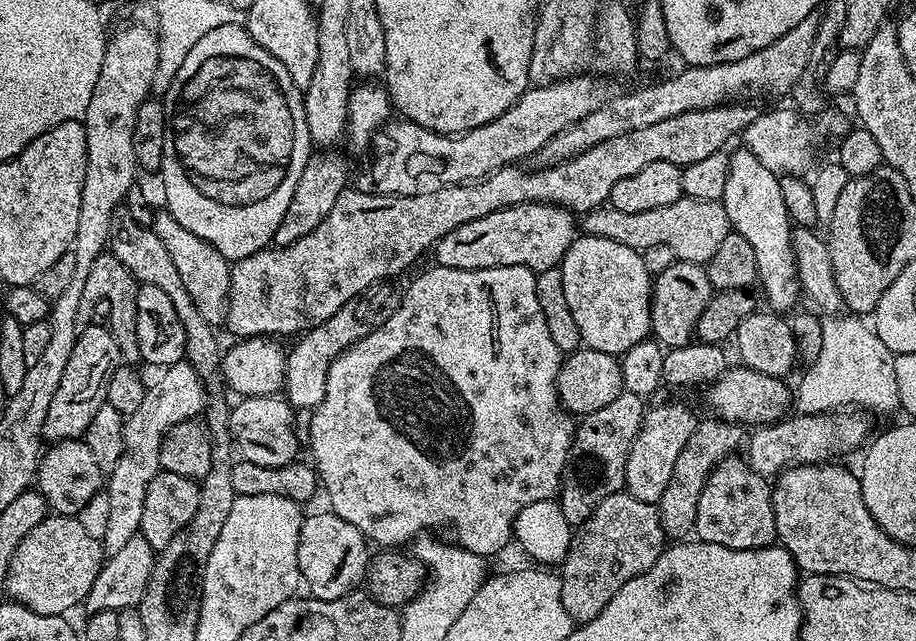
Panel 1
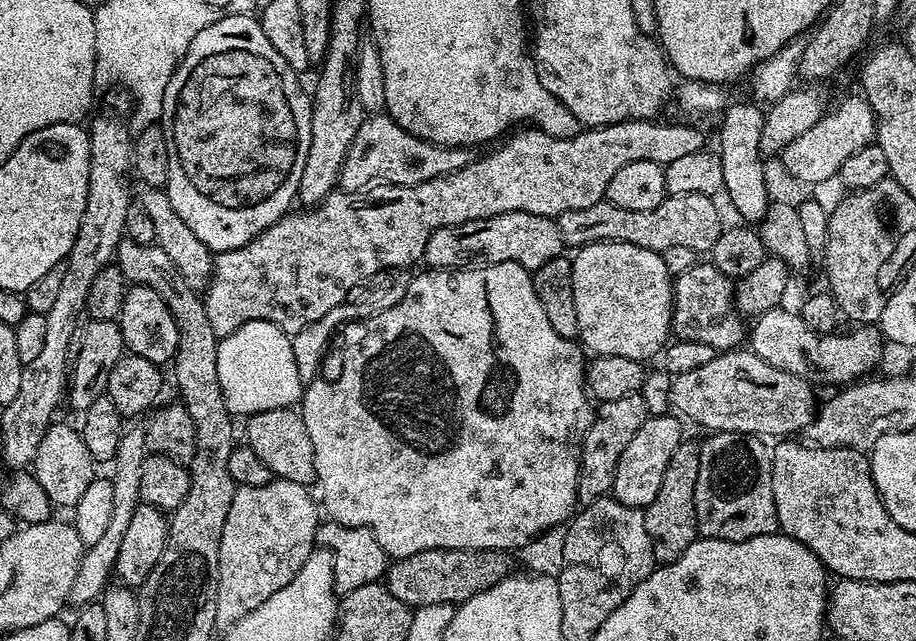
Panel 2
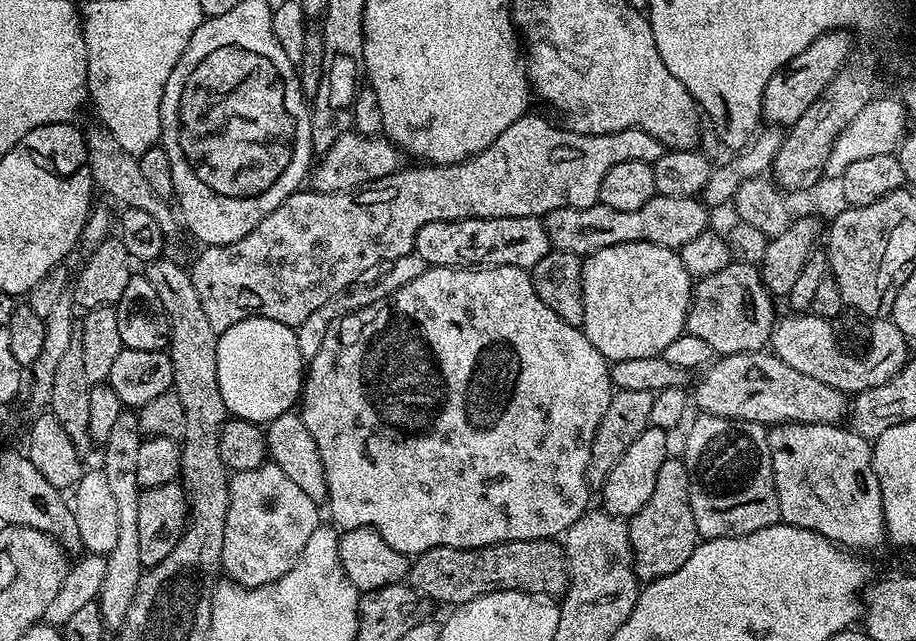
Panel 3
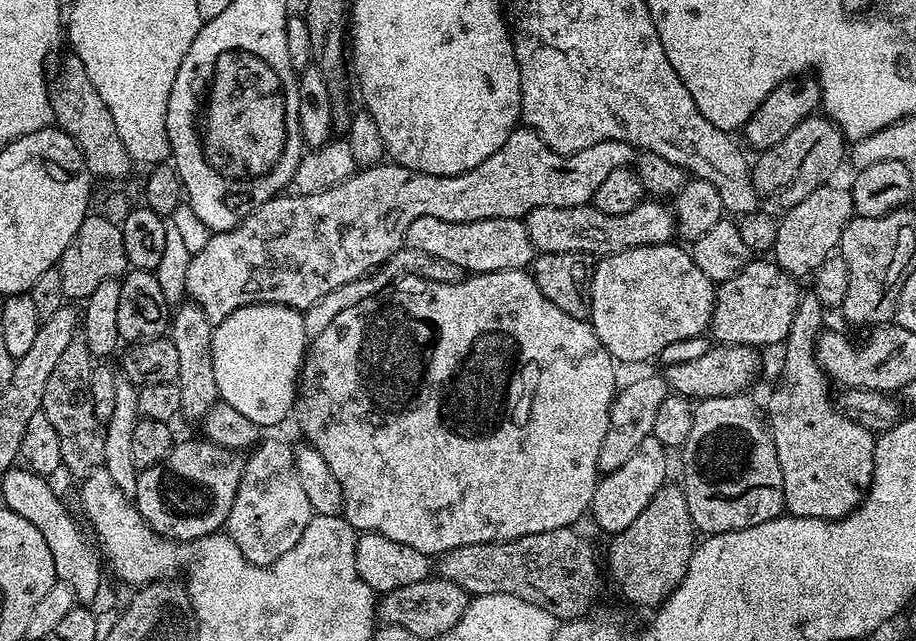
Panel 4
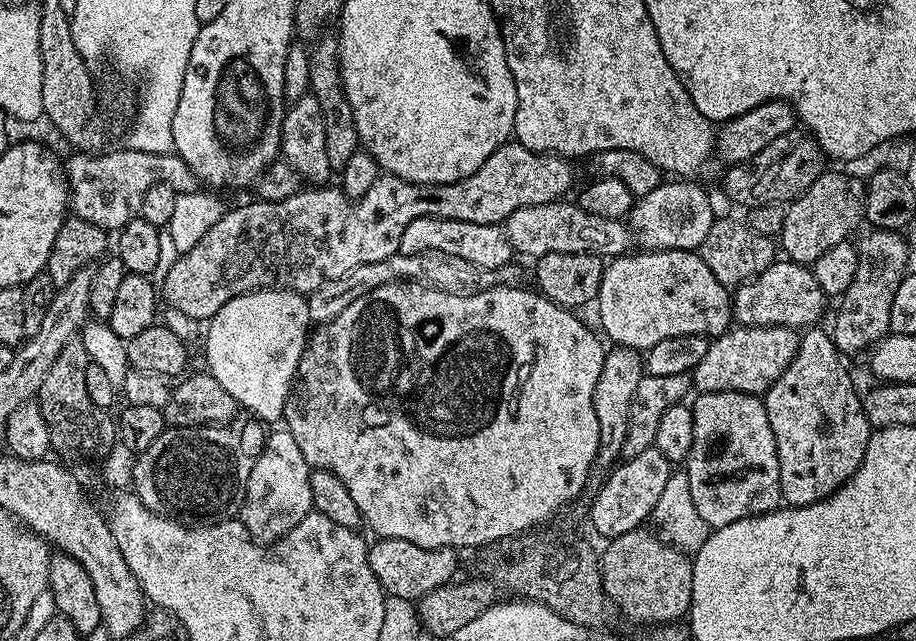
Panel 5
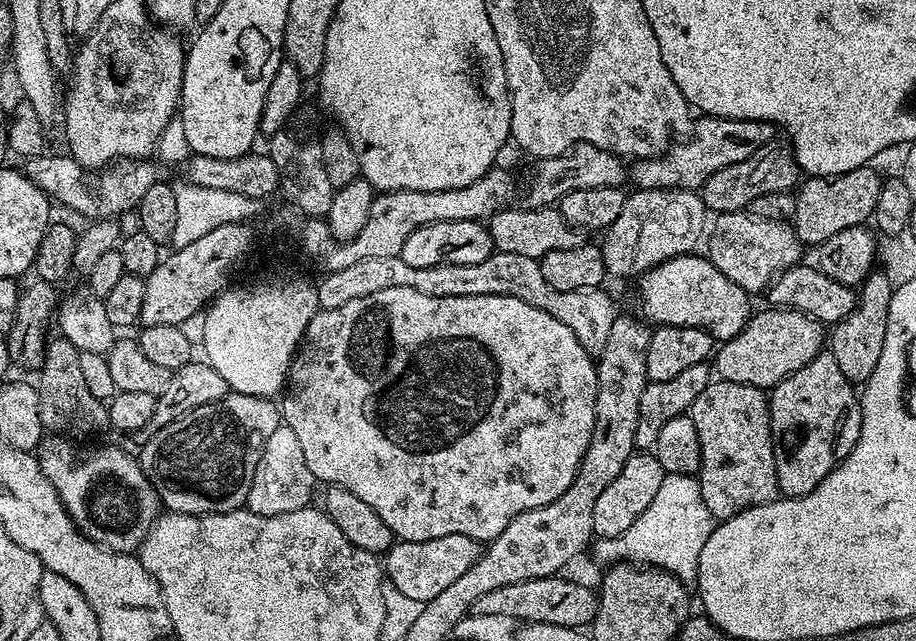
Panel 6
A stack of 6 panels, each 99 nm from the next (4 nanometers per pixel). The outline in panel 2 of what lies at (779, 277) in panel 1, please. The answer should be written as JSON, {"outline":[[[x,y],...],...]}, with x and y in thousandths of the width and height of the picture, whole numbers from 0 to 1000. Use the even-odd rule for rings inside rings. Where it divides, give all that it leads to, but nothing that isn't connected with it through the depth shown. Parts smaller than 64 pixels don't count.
{"outline":[[[816,161],[794,164],[789,176],[790,195],[786,200],[784,242],[788,253],[789,298],[795,300],[795,312],[799,317],[800,328],[812,342],[809,345],[829,346],[838,331],[841,317],[838,287],[830,276],[830,217],[835,176],[824,161]]]}

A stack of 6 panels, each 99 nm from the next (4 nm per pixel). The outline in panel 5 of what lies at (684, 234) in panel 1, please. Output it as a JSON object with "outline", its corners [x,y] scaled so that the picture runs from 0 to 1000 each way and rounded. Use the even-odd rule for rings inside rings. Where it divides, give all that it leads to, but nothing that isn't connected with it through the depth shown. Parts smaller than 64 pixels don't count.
{"outline":[[[619,310],[602,312],[595,318],[570,321],[570,328],[561,328],[548,354],[555,367],[560,395],[580,402],[588,402],[596,396],[648,396],[656,402],[680,399],[692,381],[692,362],[681,343],[670,340],[653,340],[653,334],[640,334],[632,317],[619,318]]]}

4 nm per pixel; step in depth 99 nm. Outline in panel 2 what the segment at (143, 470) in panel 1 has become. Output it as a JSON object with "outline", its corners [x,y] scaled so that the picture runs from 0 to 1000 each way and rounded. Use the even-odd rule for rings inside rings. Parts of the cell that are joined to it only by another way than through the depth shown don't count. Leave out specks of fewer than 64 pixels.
{"outline":[[[141,666],[131,683],[131,694],[124,719],[127,732],[120,738],[122,750],[120,816],[117,817],[111,839],[107,839],[107,846],[97,849],[92,856],[92,869],[85,883],[85,897],[81,902],[81,914],[76,914],[76,927],[74,928],[74,934],[80,944],[83,941],[83,945],[91,945],[108,938],[114,927],[114,919],[119,916],[120,906],[123,903],[129,858],[133,853],[133,839],[138,833],[138,825],[142,822],[142,808],[146,808],[146,796],[155,785],[153,778],[153,747],[155,746],[155,721],[158,710],[156,666]]]}

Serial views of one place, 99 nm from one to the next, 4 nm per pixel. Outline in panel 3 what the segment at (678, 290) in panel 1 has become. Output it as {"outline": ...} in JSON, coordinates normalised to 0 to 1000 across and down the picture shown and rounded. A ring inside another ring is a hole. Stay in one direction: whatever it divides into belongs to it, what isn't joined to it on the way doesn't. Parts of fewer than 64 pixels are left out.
{"outline":[[[797,409],[788,421],[784,421],[784,427],[766,431],[759,438],[755,476],[751,485],[750,523],[766,527],[766,534],[771,534],[771,540],[775,540],[778,551],[786,559],[811,549],[829,549],[842,532],[843,518],[847,512],[849,485],[847,487],[843,473],[845,463],[835,449],[826,413]]]}

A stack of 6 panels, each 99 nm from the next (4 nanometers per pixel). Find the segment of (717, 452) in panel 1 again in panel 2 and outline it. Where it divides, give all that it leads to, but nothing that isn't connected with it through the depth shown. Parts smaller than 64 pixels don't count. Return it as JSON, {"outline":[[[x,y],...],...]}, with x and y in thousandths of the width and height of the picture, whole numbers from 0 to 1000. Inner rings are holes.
{"outline":[[[745,690],[736,702],[736,715],[727,725],[727,741],[718,764],[718,777],[702,794],[705,833],[712,841],[712,861],[721,880],[735,880],[741,867],[762,841],[760,827],[760,797],[758,796],[758,758],[762,752],[764,732],[764,693]]]}

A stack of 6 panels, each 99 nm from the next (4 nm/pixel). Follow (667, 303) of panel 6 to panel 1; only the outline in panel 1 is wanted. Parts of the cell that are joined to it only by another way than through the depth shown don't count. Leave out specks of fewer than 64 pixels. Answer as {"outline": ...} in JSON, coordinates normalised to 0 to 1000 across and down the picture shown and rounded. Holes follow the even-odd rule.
{"outline":[[[633,365],[622,384],[622,390],[618,390],[609,417],[614,427],[614,454],[618,459],[622,490],[627,490],[631,521],[641,541],[657,546],[662,552],[676,559],[683,546],[688,546],[688,540],[697,540],[697,534],[709,529],[712,516],[714,432],[705,421],[703,401],[695,388],[679,384],[679,378],[670,378],[670,371],[653,371]]]}

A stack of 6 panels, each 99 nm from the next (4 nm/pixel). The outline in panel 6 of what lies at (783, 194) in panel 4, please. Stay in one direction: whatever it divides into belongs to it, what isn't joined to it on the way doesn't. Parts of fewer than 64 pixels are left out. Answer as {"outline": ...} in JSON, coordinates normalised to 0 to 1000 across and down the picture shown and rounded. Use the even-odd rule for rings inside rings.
{"outline":[[[848,215],[842,225],[832,228],[828,240],[819,240],[814,253],[788,259],[788,265],[784,265],[769,285],[766,307],[774,332],[810,331],[819,315],[823,315],[823,309],[832,309],[832,303],[865,300],[874,281],[876,270],[869,257],[869,239],[865,236],[864,223]]]}

